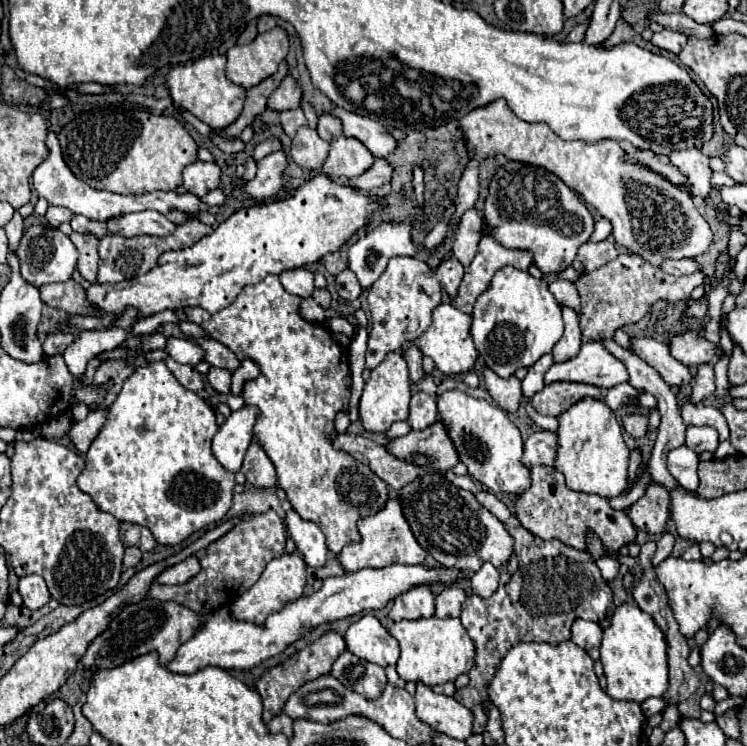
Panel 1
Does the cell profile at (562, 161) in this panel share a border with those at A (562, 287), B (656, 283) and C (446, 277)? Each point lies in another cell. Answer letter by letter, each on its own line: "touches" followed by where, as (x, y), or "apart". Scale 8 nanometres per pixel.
A: apart
B: touches (643, 259)
C: touches (446, 257)

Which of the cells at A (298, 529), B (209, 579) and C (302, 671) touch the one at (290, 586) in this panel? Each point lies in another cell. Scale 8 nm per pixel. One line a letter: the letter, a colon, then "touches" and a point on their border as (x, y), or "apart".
A: touches (301, 557)
B: touches (258, 578)
C: apart

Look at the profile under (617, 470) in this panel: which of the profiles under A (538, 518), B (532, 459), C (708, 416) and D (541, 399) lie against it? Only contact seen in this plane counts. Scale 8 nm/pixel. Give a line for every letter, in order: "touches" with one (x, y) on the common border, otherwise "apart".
A: touches (577, 490)
B: touches (556, 448)
C: apart
D: touches (577, 402)

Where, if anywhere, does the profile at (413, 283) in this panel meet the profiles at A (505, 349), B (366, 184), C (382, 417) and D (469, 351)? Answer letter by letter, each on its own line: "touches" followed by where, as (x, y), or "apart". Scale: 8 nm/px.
A: apart
B: apart
C: touches (382, 359)
D: touches (423, 332)

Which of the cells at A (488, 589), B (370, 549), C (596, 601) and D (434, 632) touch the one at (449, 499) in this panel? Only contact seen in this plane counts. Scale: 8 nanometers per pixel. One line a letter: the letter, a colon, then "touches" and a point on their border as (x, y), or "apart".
A: touches (482, 565)
B: touches (409, 524)
C: touches (499, 519)
D: apart

